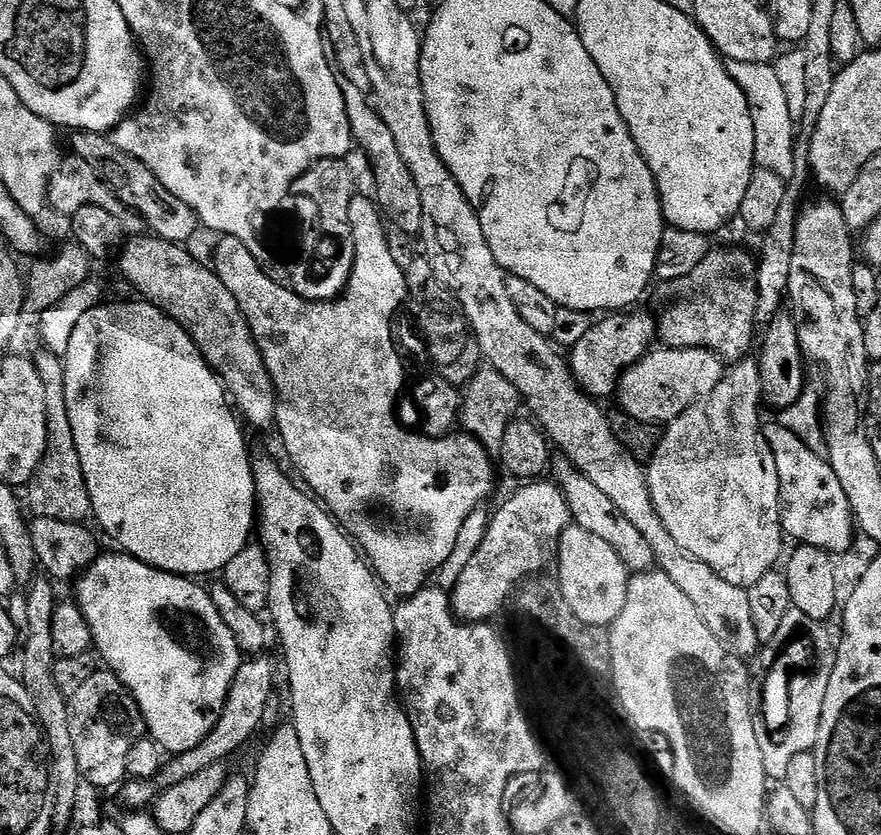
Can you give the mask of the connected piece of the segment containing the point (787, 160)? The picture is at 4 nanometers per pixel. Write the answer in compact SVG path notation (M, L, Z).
M727 61L728 73L734 82L746 94L750 106L750 118L754 118L754 150L759 167L770 170L787 182L794 178L794 150L797 121L790 118L790 106L786 103L786 94L782 82L778 79L775 67L769 64L751 64L750 62Z

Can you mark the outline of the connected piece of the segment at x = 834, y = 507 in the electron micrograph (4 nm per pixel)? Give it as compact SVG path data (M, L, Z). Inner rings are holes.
M779 422L763 425L764 437L774 454L774 466L778 466L780 487L780 528L785 537L797 545L809 544L829 554L851 550L854 539L852 507L838 482L838 474L824 456L814 454L798 434L786 430Z

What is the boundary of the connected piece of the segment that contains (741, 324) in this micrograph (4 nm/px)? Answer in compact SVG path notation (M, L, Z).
M717 247L706 254L702 266L678 282L676 301L658 316L658 340L666 348L708 348L725 362L743 360L749 355L748 335L756 324L756 285L751 279L743 280L740 272L751 273L754 260L744 252L727 252Z

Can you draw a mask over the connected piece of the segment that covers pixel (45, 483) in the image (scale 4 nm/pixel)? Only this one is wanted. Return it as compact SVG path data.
M40 350L34 356L38 375L45 383L46 390L46 450L41 464L36 470L26 492L27 505L31 506L35 517L56 518L59 521L81 523L91 515L92 503L86 488L85 476L82 474L81 460L78 458L78 446L74 446L74 430L70 426L70 410L66 410L66 390L64 389L64 361L61 357L47 350Z

